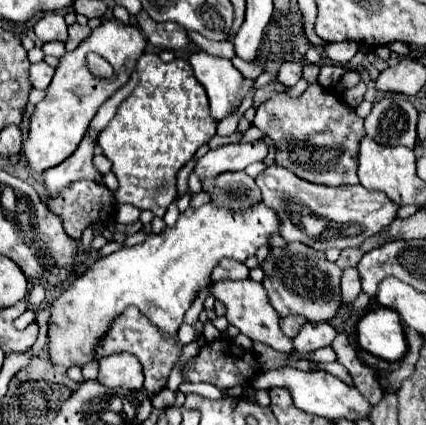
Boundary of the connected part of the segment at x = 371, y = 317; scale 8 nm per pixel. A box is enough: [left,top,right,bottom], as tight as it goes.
[357,306,408,361]

